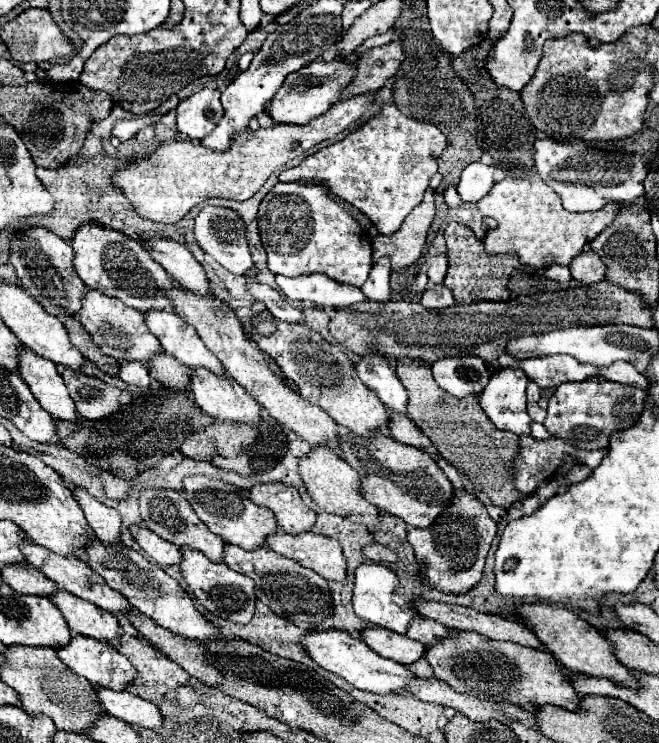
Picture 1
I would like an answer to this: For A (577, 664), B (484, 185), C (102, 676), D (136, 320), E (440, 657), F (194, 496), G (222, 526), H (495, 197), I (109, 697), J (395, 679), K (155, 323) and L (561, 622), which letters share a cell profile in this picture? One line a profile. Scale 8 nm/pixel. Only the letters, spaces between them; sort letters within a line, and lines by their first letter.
A L
B
C
D
E
F G
H
I
J
K

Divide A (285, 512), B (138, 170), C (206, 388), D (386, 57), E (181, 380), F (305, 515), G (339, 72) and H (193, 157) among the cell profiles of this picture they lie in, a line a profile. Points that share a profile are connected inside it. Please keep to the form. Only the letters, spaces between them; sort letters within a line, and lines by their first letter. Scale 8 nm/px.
A F
B H
C
D
E
G

